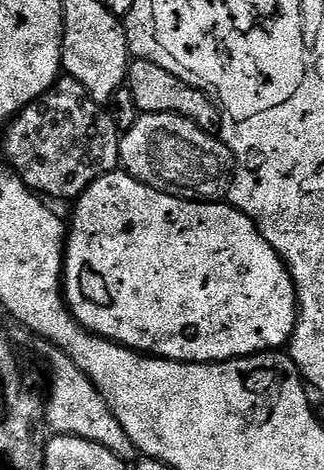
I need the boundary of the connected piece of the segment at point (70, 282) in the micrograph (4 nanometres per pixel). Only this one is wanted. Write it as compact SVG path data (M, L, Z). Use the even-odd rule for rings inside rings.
M124 172L105 174L95 180L76 199L74 206L77 207L73 210L73 223L70 221L67 226L63 293L65 305L69 307L73 318L90 334L98 334L108 342L118 342L129 350L170 358L172 362L230 362L233 358L249 358L252 354L277 352L288 347L293 329L297 326L297 288L283 259L275 252L275 248L271 248L271 244L267 244L267 240L263 240L252 220L243 212L221 200L190 202L188 198L164 194Z

